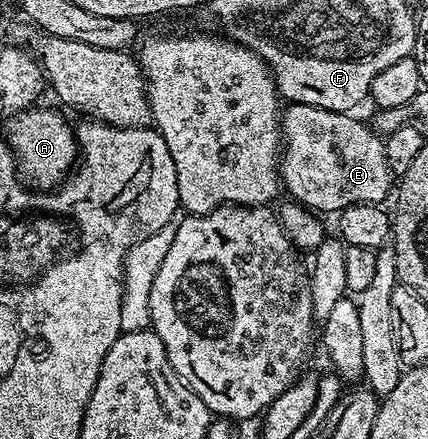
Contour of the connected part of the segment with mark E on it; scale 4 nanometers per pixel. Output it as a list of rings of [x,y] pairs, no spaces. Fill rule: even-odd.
[[[300,102],[282,111],[281,157],[277,169],[282,189],[286,193],[288,190],[298,205],[312,212],[324,210],[334,215],[346,206],[386,203],[387,193],[393,190],[393,175],[385,156],[384,139],[355,116]]]

